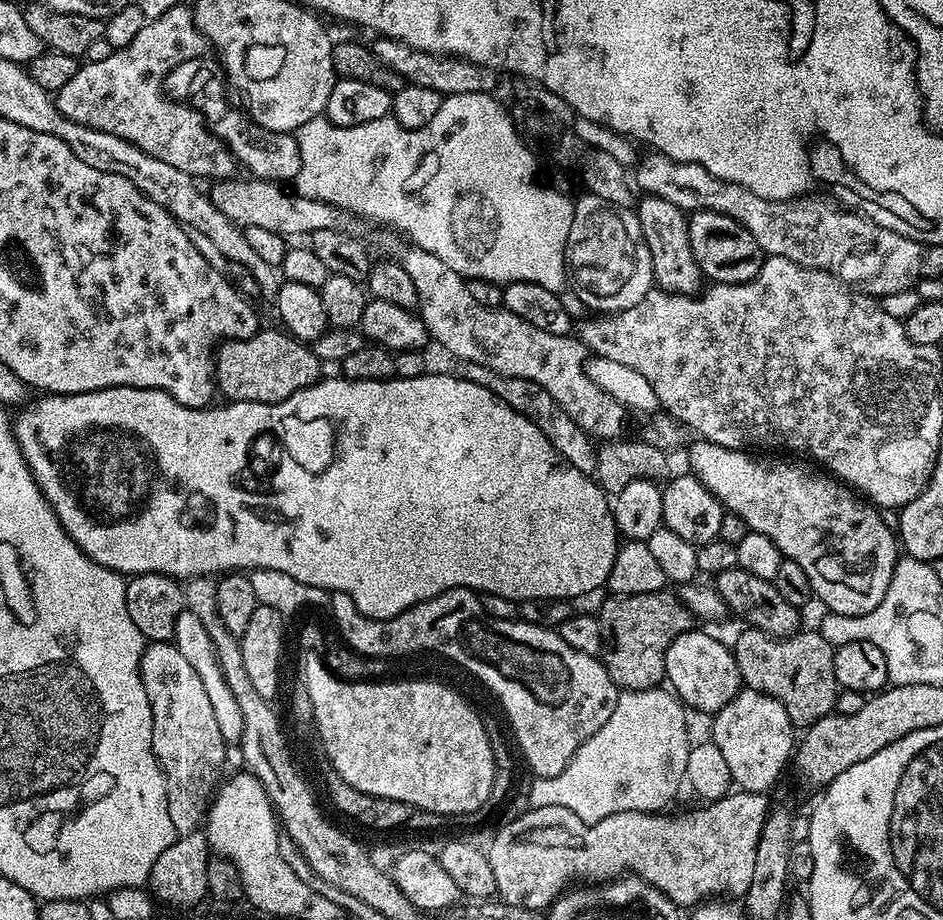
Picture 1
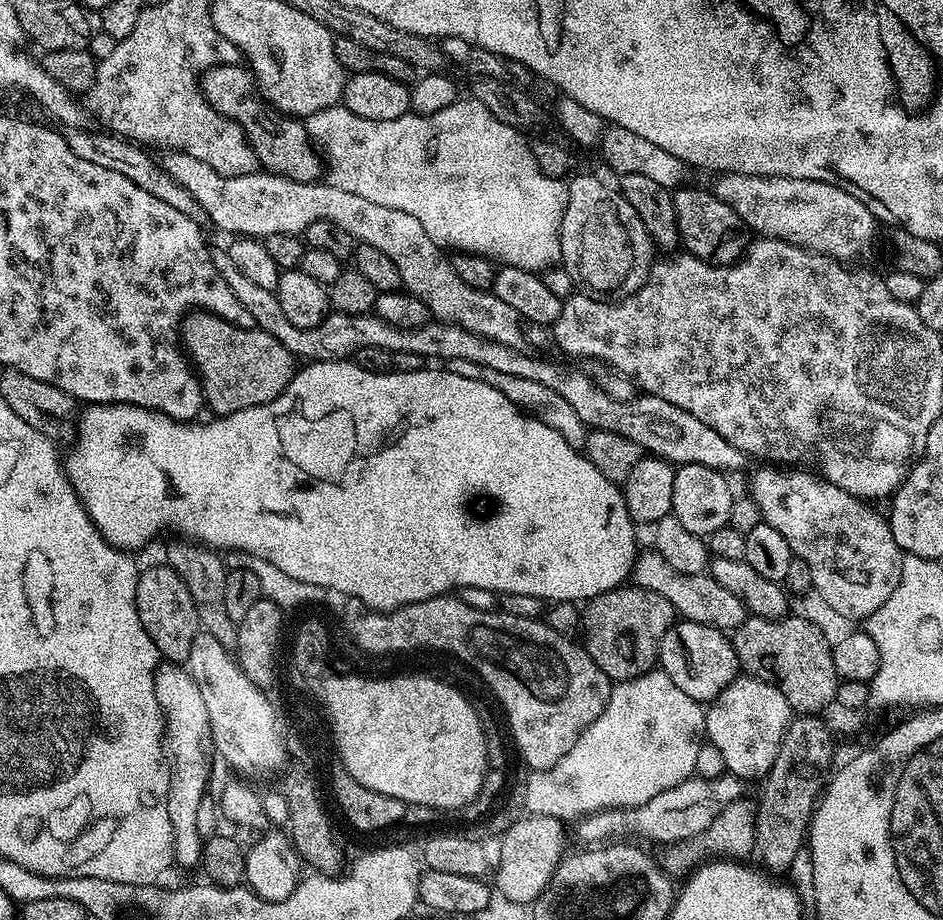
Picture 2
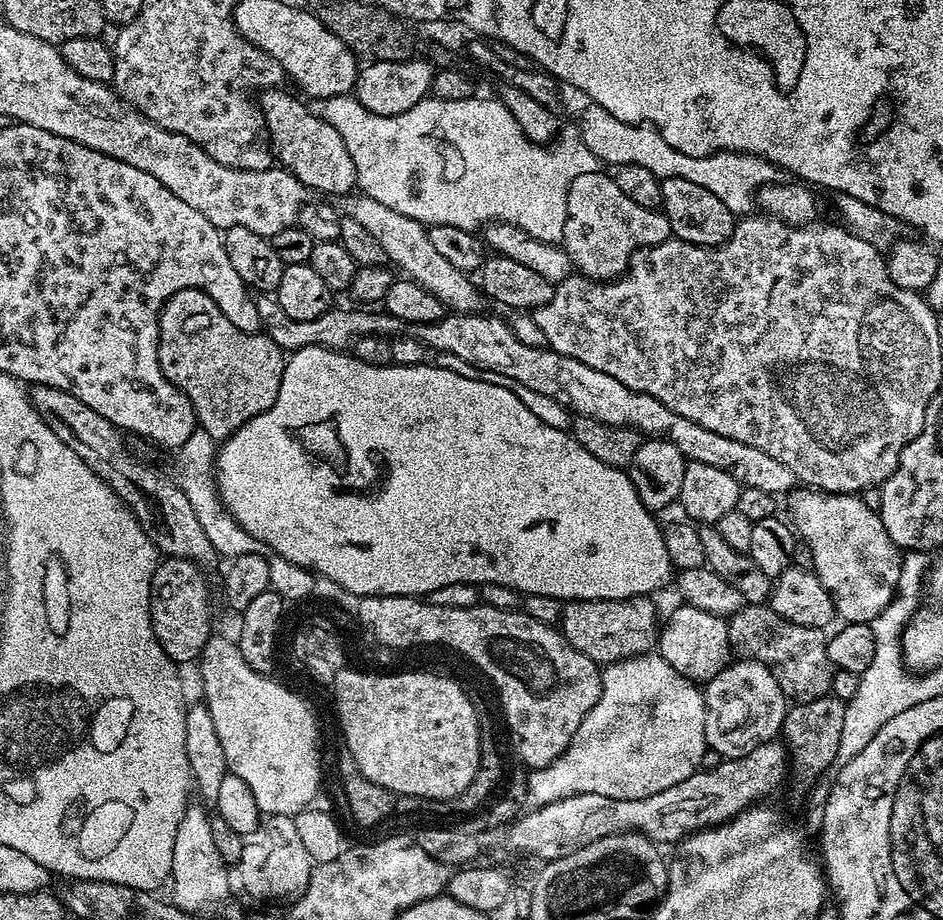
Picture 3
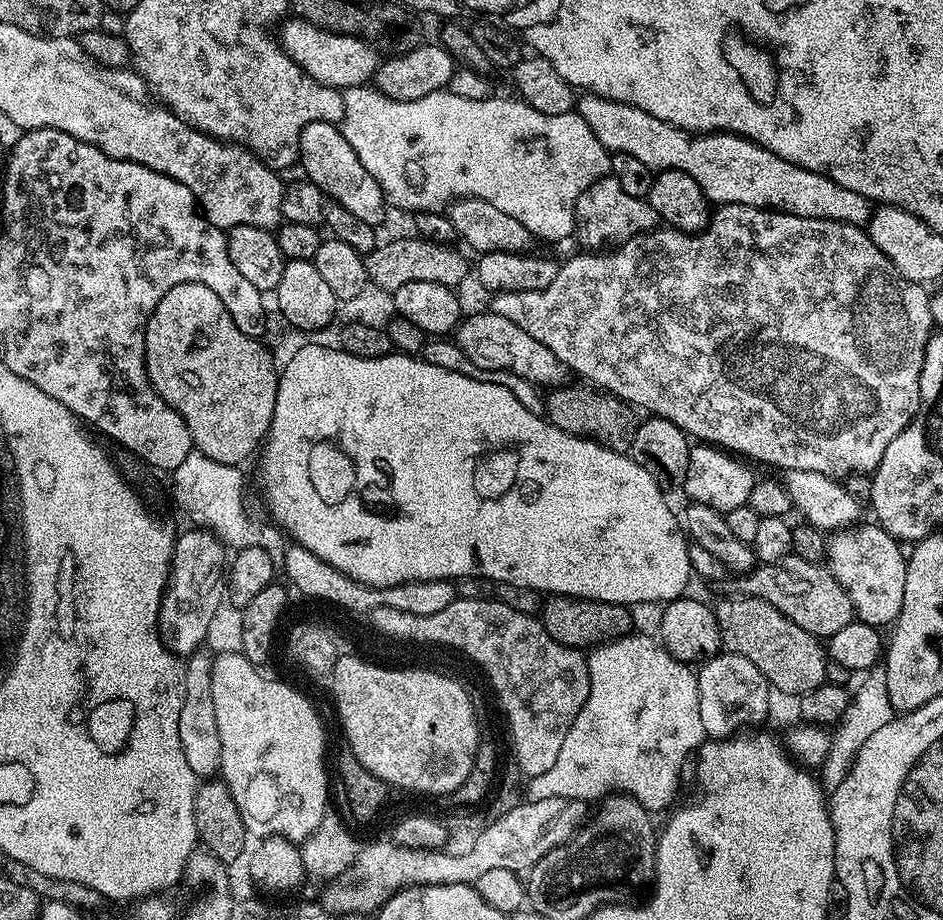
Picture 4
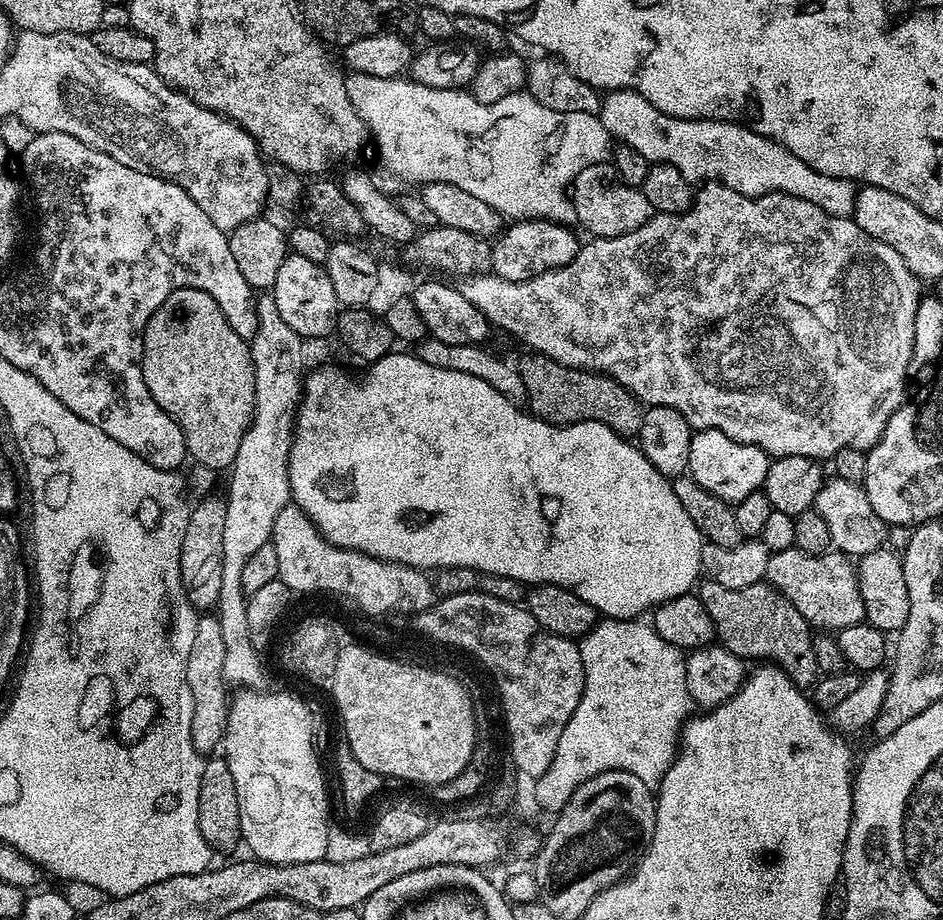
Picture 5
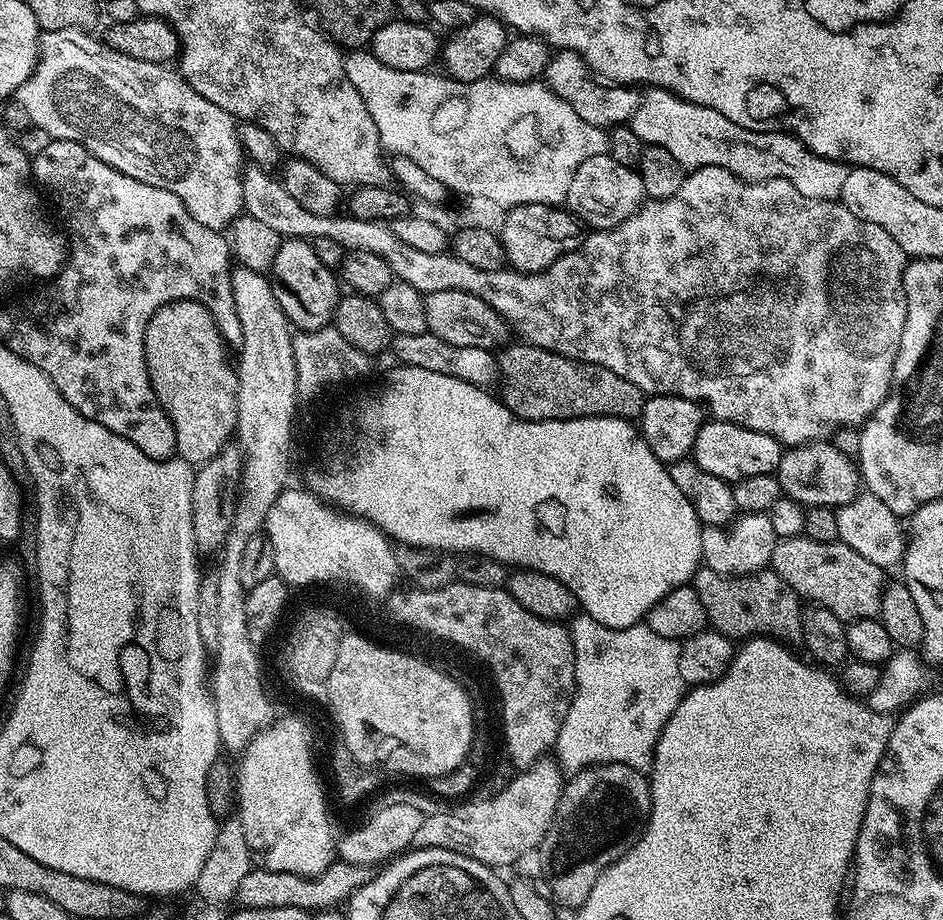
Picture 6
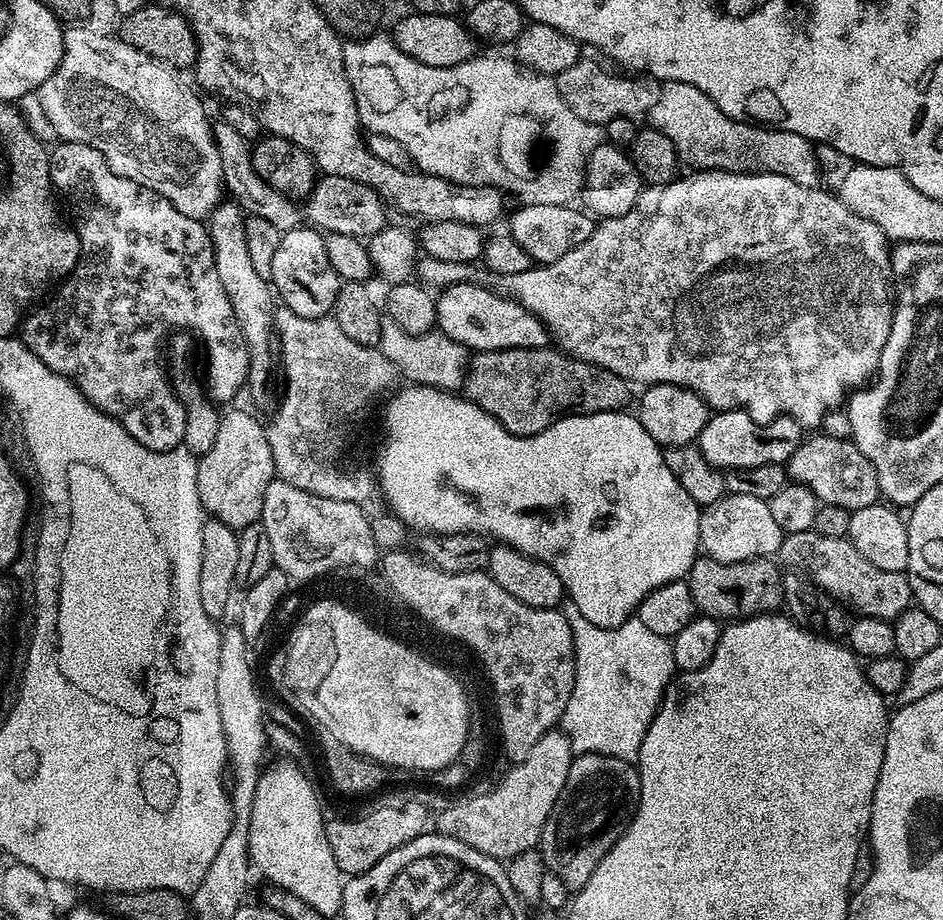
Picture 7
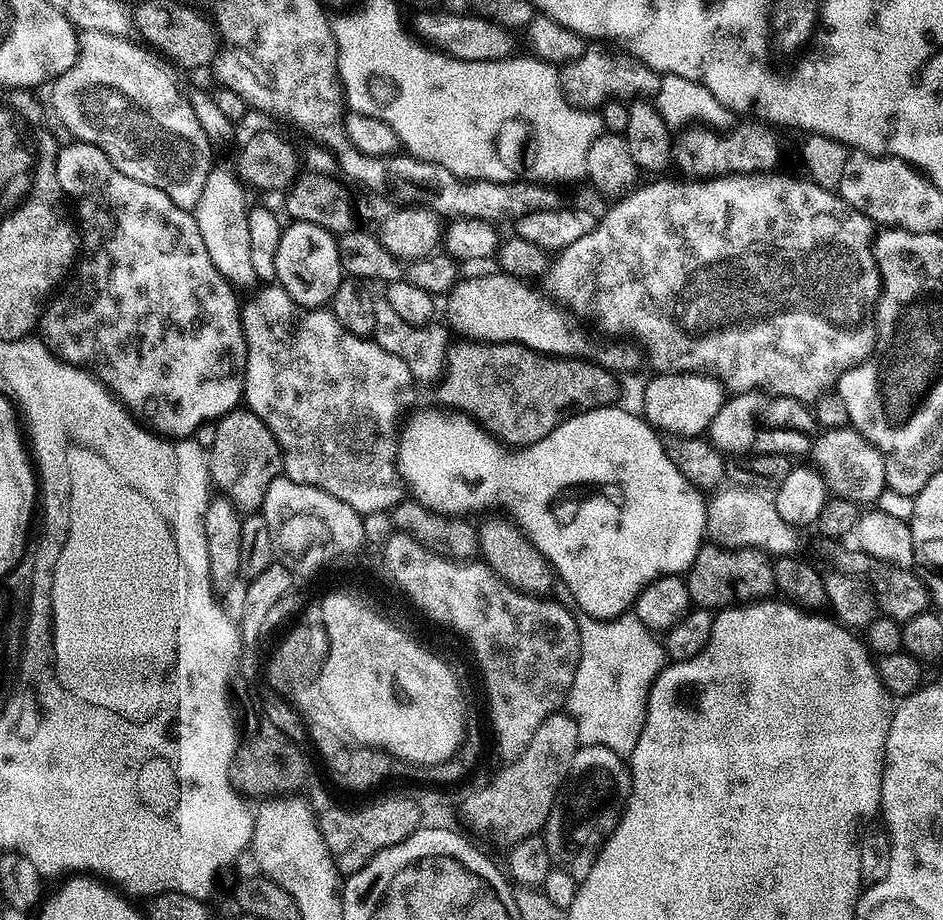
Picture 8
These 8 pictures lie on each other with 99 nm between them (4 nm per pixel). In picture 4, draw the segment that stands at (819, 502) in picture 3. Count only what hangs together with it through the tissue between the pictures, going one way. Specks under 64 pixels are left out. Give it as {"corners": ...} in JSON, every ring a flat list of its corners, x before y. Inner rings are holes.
{"corners":[[861,522,850,528,831,533,827,541,826,567,850,594,853,613,865,624,891,625,902,610,906,594,908,562,901,541,875,522]]}

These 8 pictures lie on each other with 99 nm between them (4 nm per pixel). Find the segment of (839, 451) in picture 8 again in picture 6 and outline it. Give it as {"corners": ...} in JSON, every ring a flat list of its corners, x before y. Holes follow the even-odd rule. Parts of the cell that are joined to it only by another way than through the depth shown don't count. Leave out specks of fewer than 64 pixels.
{"corners":[[822,440,798,444,781,451,774,474,780,483,781,493,808,508,839,506,850,502,862,491,862,477,857,461,834,450,830,442]]}

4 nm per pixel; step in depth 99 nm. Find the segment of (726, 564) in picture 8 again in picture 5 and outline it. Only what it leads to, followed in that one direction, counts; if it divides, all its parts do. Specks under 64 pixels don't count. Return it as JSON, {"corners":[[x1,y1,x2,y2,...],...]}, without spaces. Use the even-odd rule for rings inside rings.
{"corners":[[704,578,699,581,698,595,702,606,706,606,706,614,710,614,710,622,714,622,720,647,748,662,774,664,798,686,815,685,818,671,814,662,813,629,778,589,761,582,742,586,742,590,730,590]]}

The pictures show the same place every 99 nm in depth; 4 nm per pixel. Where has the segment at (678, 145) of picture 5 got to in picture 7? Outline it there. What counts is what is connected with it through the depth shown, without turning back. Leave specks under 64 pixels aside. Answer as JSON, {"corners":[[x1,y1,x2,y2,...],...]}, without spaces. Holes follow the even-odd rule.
{"corners":[[673,80,661,83,658,103,648,111,646,120,674,142,681,161,685,165,693,164,693,169,749,174,773,172,807,188,815,188,821,183,820,160,816,157,818,148,813,141,802,138,802,134,790,134,790,130,753,126,730,118,722,114,698,86]]}

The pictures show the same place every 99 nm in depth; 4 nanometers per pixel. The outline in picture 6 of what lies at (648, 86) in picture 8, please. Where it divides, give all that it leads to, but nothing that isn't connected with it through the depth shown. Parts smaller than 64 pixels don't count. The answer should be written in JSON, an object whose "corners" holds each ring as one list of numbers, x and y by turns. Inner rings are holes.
{"corners":[[565,48,553,51,549,55,542,80,550,91,558,94,562,102,566,102,566,106,571,106,574,114,582,118,582,122,590,122,590,126,598,126,605,130,611,130,617,124,628,124,641,97,641,93,631,87,615,82,601,82,594,78,583,56]]}

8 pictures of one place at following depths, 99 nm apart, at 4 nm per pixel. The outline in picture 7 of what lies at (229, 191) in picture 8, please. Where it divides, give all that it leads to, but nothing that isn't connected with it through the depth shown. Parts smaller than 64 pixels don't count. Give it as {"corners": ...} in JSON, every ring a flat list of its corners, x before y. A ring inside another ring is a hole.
{"corners":[[225,199,206,221,206,227,212,245,214,246,214,264,218,266,218,278,222,286,226,286,226,294,230,298,230,306,234,306,234,318,238,318,238,326,242,330,242,338,246,338,246,350,250,354,250,366,248,367,248,384,254,391,260,392,272,380,272,371,278,368,278,337,276,335,276,308,274,301,274,289,269,280,262,278,254,270,250,253,246,247,246,226,244,225,245,211,235,200]]}

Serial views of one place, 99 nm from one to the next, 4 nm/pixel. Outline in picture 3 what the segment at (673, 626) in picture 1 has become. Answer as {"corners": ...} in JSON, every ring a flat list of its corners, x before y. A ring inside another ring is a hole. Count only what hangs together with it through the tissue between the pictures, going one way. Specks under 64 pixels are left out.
{"corners":[[631,596,617,600,573,600,563,605,563,617,559,631,586,658,607,666,651,653,658,644,658,620,656,624,655,599,646,596]]}

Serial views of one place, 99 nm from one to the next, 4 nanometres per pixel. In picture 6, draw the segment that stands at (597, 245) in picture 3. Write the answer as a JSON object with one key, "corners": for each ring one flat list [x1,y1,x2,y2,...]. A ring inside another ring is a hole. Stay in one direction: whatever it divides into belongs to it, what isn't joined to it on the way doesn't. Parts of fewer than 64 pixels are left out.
{"corners":[[609,156,586,158,578,170,574,170,574,178,570,178,570,190,566,207,573,216,580,219,581,224,592,230,607,230,626,222,626,218,635,216,636,211,646,203,642,178,636,168,627,168,614,162]]}

